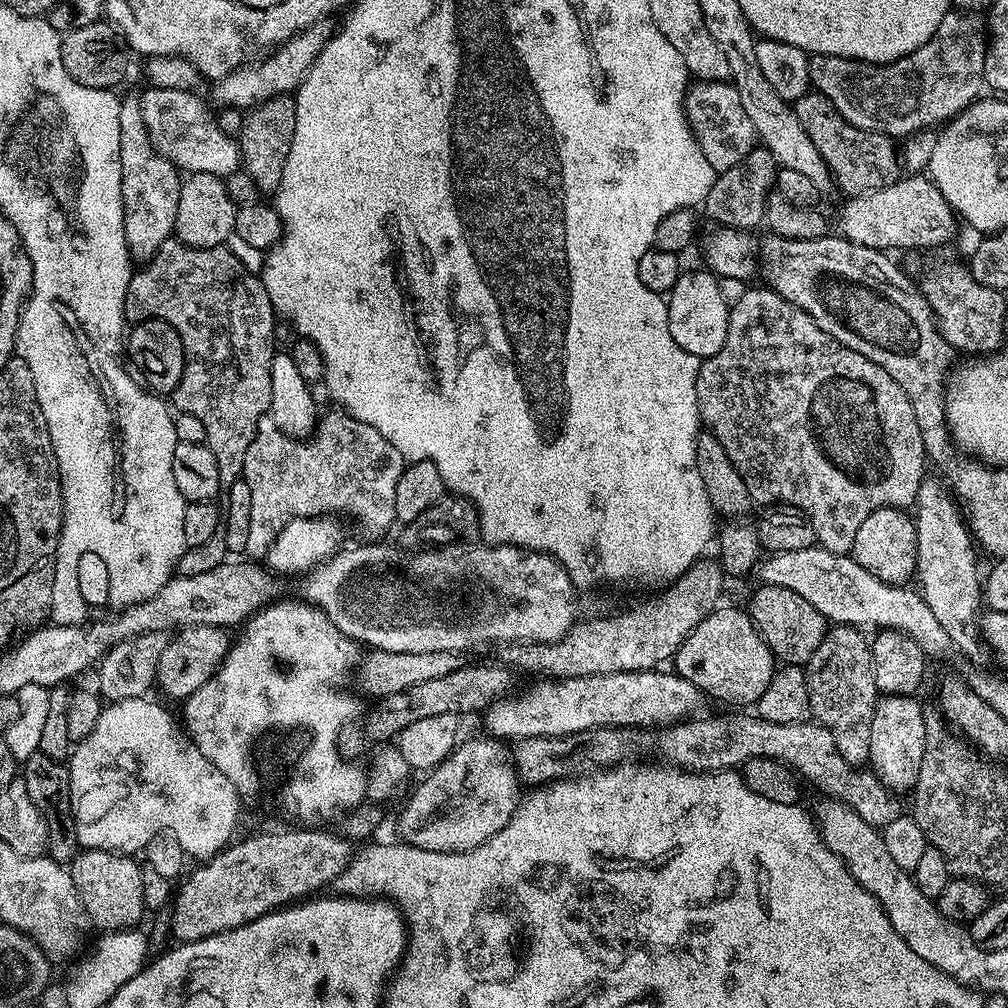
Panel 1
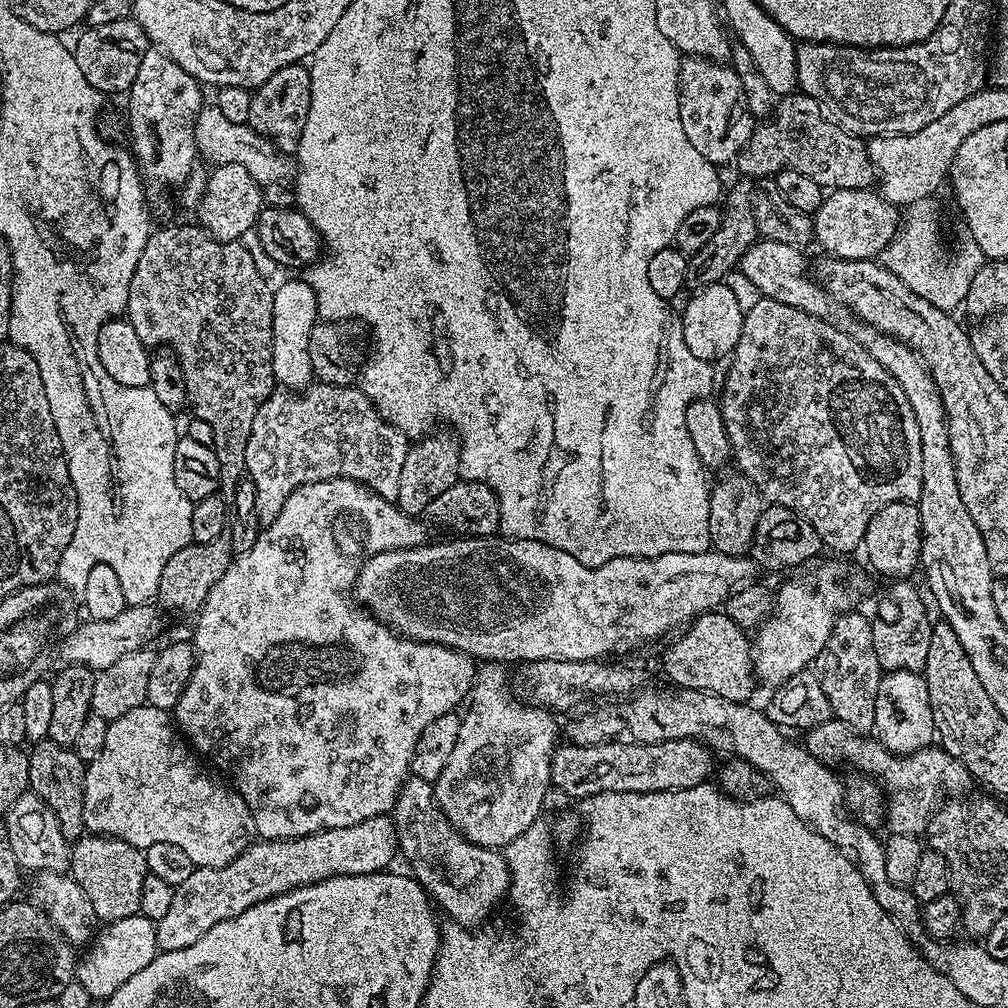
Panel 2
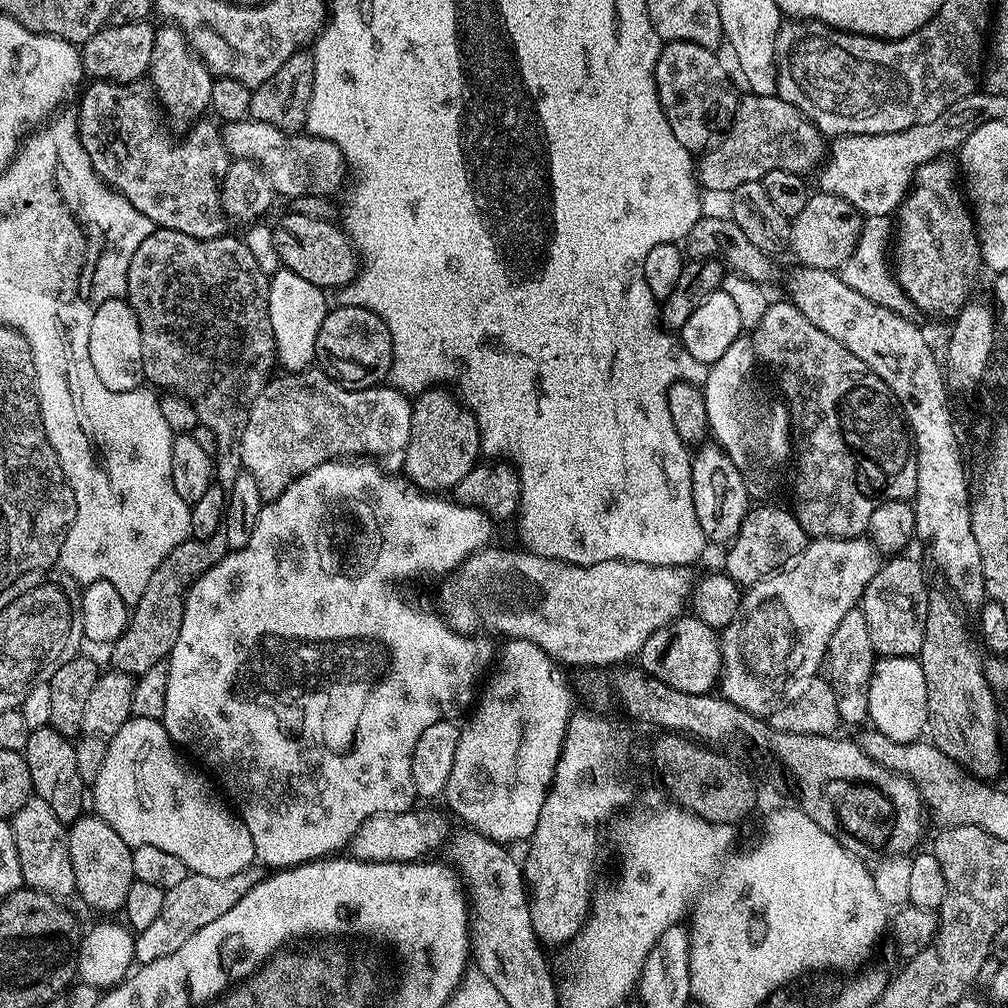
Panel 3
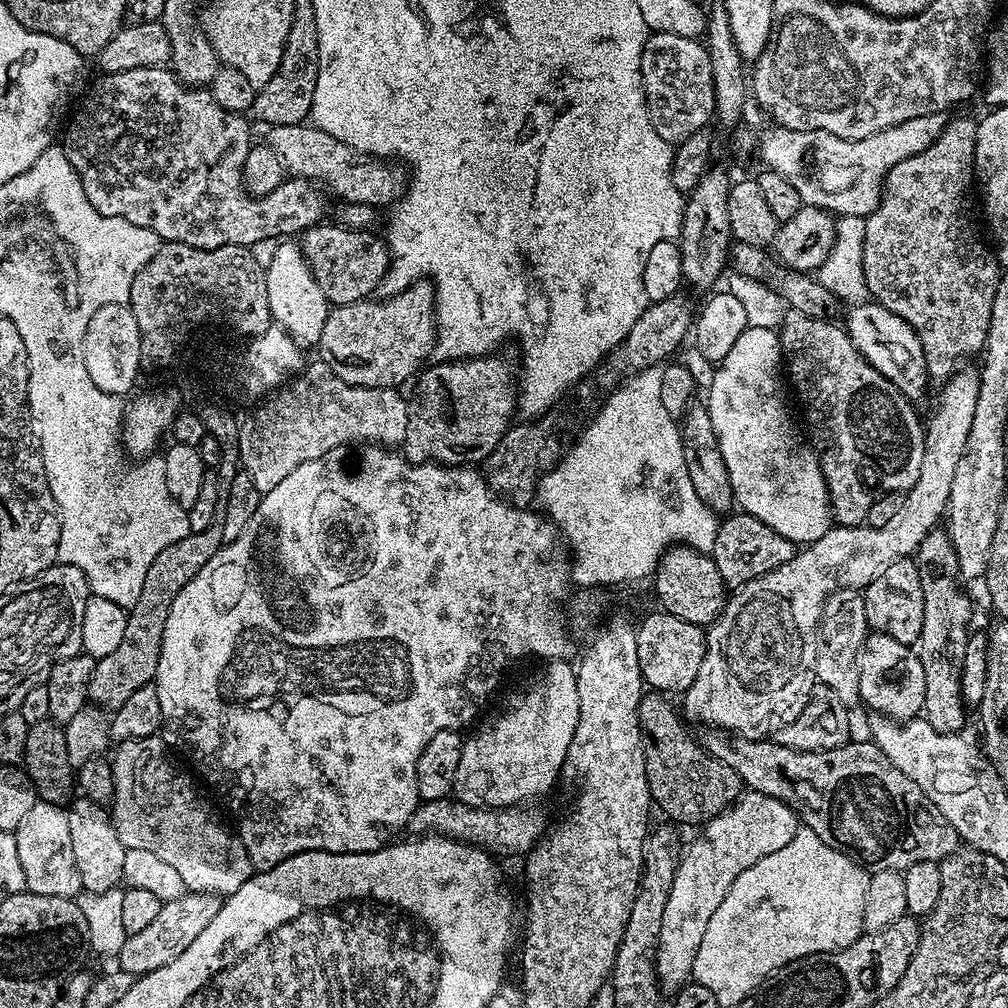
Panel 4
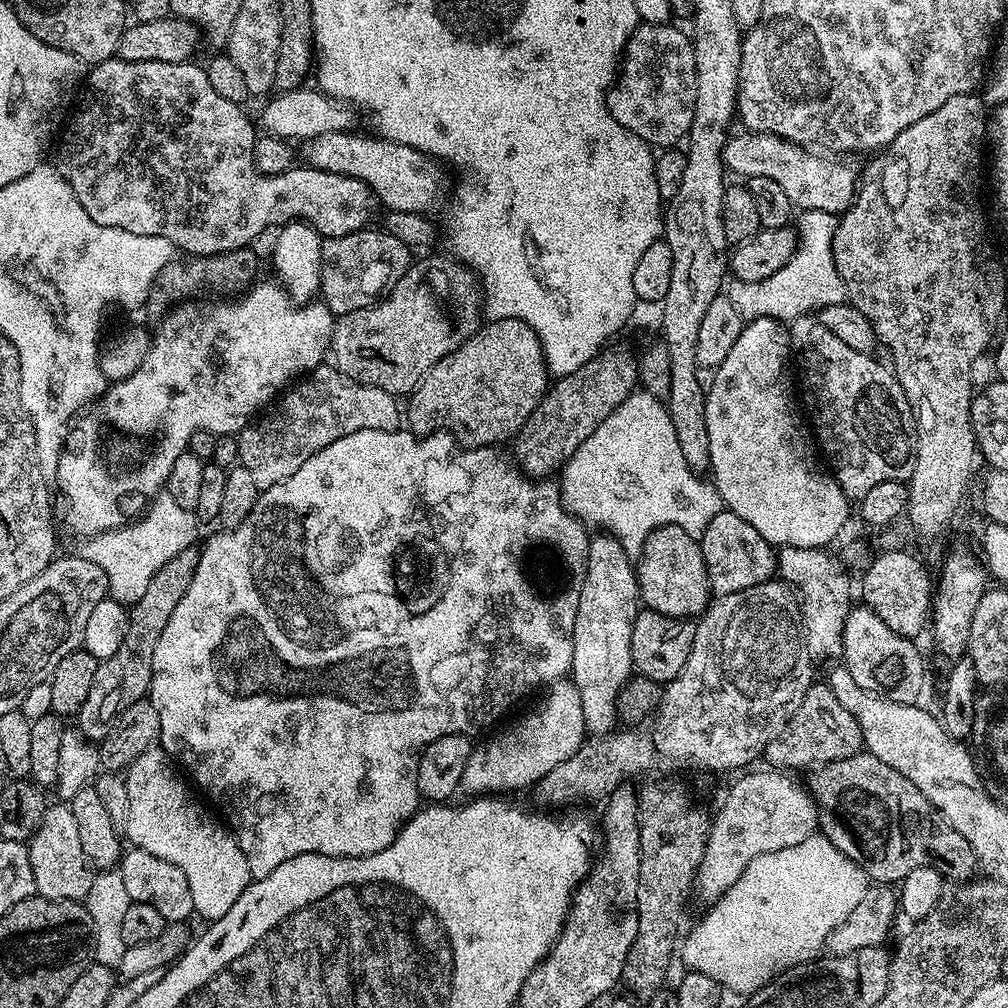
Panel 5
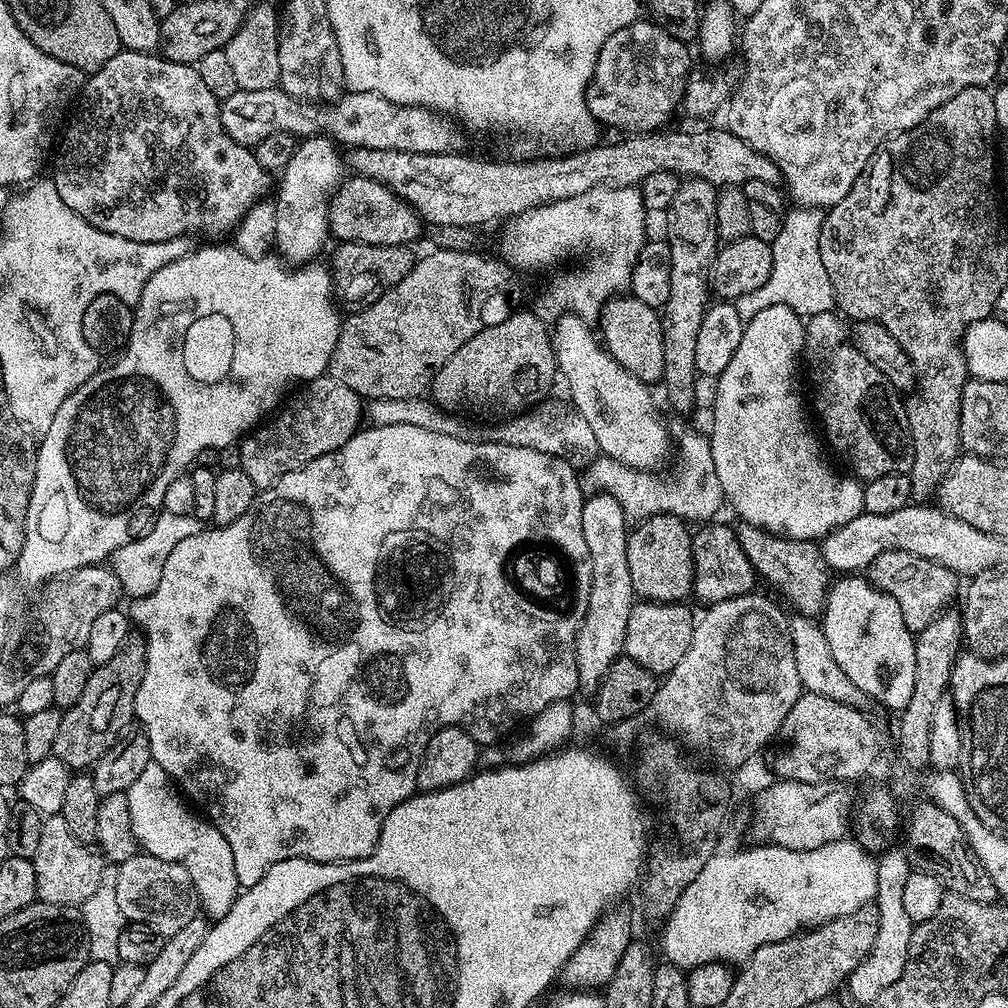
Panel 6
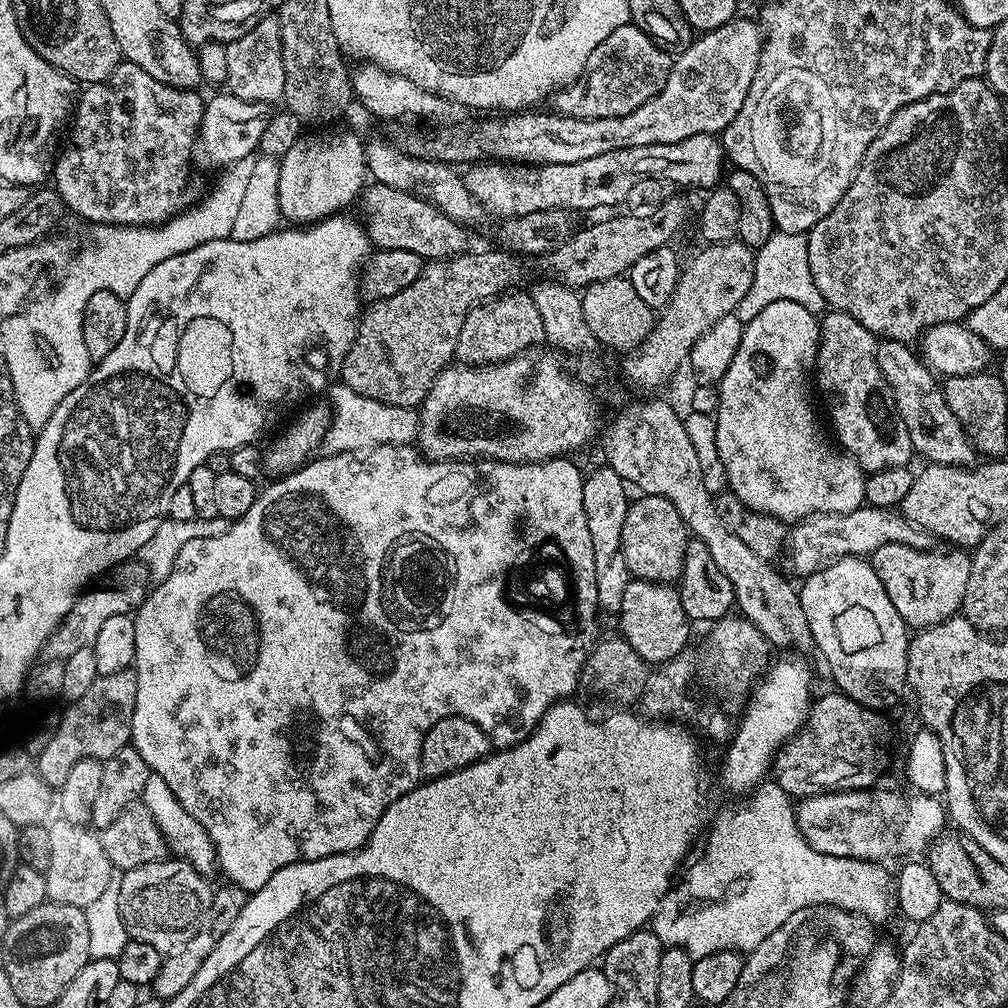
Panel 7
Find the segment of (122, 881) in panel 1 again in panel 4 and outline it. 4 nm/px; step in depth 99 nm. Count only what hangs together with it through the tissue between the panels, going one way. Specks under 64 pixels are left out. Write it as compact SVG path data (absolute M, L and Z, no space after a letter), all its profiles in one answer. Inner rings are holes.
M76 798L71 801L67 813L70 818L70 842L74 846L74 862L82 878L83 891L105 892L117 887L124 879L122 862L126 862L128 849L118 838L109 809L103 803Z

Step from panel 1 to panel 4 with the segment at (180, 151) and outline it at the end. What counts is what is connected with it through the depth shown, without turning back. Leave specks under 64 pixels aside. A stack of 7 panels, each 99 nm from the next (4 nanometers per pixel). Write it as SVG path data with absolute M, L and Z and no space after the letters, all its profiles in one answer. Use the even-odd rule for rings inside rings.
M311 123L291 124L272 128L270 147L278 154L284 164L284 171L289 177L300 182L311 182L321 189L333 192L346 203L368 203L375 206L389 205L402 192L402 180L391 168L391 163L374 156L365 156L350 146L338 142L338 138L330 138L330 134Z

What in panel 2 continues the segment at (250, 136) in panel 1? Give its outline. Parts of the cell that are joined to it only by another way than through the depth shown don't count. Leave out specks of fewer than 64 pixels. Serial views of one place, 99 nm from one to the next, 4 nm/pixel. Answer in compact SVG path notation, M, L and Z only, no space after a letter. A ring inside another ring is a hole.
M303 63L287 64L282 66L282 70L270 74L270 78L255 88L249 98L248 127L285 154L295 153L296 145L302 138L306 114L310 110L311 77L311 71Z

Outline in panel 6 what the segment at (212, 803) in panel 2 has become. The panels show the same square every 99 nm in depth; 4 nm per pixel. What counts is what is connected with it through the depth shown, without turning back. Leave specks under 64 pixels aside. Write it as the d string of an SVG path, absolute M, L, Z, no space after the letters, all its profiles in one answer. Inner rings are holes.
M148 764L127 793L131 826L137 845L147 855L186 866L205 917L219 918L226 915L242 891L238 873L234 871L234 853L230 850L230 842L222 838L211 820L200 814L195 816L184 805L185 797L168 777L166 770L162 770L162 766Z

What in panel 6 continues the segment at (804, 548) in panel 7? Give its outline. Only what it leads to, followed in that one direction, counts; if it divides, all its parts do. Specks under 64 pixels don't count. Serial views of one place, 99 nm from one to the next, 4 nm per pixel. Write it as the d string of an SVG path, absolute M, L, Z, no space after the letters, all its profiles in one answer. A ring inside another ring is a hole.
M913 502L902 510L894 510L894 514L870 514L863 511L853 521L848 521L845 525L840 525L829 532L819 541L818 547L824 555L824 560L828 563L829 569L836 574L859 573L861 570L867 569L868 565L874 562L874 558L878 558L878 554L886 554L887 552L918 554L918 558L938 562L938 566L946 566L960 578L983 576L999 565L996 563L1004 556L1005 541L998 536L991 536L974 526L970 526L970 522L954 518L949 512L945 512L939 507L927 508L928 506L924 502Z

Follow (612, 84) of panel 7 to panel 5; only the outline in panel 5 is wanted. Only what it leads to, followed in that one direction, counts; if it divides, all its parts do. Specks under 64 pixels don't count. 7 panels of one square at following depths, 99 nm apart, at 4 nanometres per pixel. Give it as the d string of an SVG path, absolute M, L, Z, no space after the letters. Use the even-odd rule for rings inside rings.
M641 23L633 32L624 47L622 59L618 65L618 75L608 89L608 109L610 114L622 126L642 137L653 146L676 146L688 135L694 122L696 105L696 59L692 42L687 31L679 32L671 28L671 23Z

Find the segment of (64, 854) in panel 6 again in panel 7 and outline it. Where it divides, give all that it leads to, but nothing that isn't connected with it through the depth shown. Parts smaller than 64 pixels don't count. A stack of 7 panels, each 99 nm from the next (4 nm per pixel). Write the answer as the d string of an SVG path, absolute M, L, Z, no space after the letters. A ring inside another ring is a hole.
M57 819L57 824L53 823L48 828L50 838L50 866L44 873L46 886L48 887L48 900L54 904L65 904L66 906L78 906L84 909L90 906L90 902L95 902L102 895L102 890L114 882L114 869L110 858L106 858L106 850L102 846L99 835L91 827L72 824L69 820Z

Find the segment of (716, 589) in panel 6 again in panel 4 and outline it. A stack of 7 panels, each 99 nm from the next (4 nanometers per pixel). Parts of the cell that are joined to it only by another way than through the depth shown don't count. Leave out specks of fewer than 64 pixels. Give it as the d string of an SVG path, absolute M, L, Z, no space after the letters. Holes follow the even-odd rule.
M737 511L736 516L732 515L725 515L719 521L714 532L716 537L710 540L710 555L712 561L718 566L718 574L724 579L725 585L744 585L760 575L774 571L776 567L790 562L796 556L797 545L782 534L776 533L766 523L742 511Z

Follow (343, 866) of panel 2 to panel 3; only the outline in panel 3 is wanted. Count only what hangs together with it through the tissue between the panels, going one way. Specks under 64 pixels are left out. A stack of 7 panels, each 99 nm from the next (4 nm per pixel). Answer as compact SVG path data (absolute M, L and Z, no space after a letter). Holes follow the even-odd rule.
M409 810L398 814L382 814L362 822L350 845L350 856L366 862L398 862L406 864L421 859L423 852L439 849L449 835L450 827L436 812ZM252 870L239 872L230 874L230 878L206 878L189 874L182 878L182 882L178 882L178 886L167 889L158 919L136 936L135 963L141 965L158 962L158 958L174 954L174 950L178 950L182 942L186 942L186 938L198 934L202 926L210 926L214 918L222 918L222 914L226 914L230 906L237 904L258 883L258 876L254 873Z

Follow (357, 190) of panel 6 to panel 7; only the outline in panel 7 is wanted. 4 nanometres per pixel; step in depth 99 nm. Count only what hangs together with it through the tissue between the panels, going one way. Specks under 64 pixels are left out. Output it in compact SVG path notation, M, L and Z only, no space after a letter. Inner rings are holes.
M372 182L359 197L359 208L364 230L377 249L410 250L426 262L448 260L469 251L469 229L455 221L447 211L436 207L430 200L417 196L415 192Z

